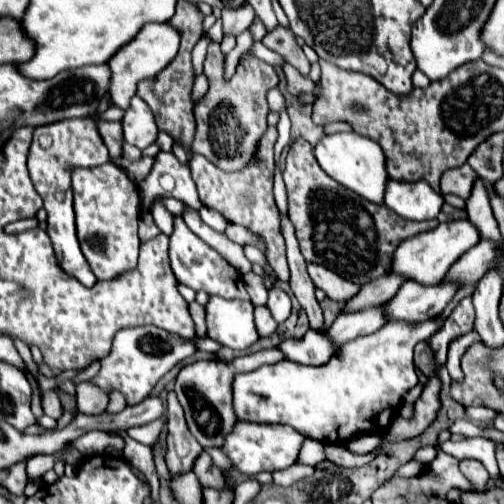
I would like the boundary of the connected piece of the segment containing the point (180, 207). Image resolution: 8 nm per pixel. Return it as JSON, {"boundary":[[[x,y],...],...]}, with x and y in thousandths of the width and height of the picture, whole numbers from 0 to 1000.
{"boundary":[[[313,393],[313,397],[321,397],[325,405],[329,405],[329,413],[333,413],[333,421],[341,425],[341,429],[365,429],[365,421],[369,421],[369,409],[365,409],[365,401],[357,401],[357,397],[337,397],[337,393]]]}

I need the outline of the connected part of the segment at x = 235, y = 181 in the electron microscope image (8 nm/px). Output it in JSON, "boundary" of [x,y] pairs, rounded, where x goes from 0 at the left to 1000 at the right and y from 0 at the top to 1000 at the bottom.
{"boundary":[[[532,254],[528,266],[512,282],[512,298],[504,313],[472,341],[444,341],[433,329],[417,325],[405,310],[381,306],[381,353],[393,373],[397,401],[409,413],[433,417],[448,437],[460,444],[488,448],[500,464],[516,468],[528,484],[528,512],[536,528],[548,536],[556,560],[571,560],[575,540],[567,524],[567,496],[563,496],[563,472],[556,472],[556,437],[552,437],[552,413],[540,385],[540,361],[544,361],[544,282],[548,282],[548,254]]]}

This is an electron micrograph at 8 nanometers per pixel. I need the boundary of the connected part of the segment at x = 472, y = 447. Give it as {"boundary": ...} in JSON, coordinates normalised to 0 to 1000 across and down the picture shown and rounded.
{"boundary":[[[933,869],[933,873],[917,873],[917,877],[877,877],[873,893],[881,893],[885,901],[909,909],[909,913],[948,913],[964,925],[964,933],[972,937],[976,948],[988,948],[988,921],[980,909],[980,877],[976,873],[960,873],[960,869]]]}

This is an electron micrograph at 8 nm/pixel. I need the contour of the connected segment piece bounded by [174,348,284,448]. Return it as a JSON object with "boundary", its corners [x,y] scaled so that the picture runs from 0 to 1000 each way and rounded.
{"boundary":[[[552,690],[516,694],[508,702],[492,702],[480,710],[464,710],[456,718],[433,718],[433,714],[397,714],[385,722],[373,722],[357,734],[345,778],[365,810],[369,837],[385,869],[397,877],[401,889],[440,889],[444,869],[460,857],[464,841],[472,837],[472,825],[460,806],[460,750],[472,738],[500,738],[516,730],[520,722],[548,722],[563,714],[563,702],[556,702]]]}

